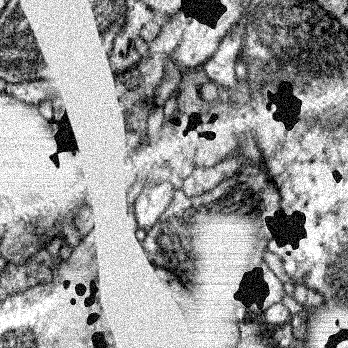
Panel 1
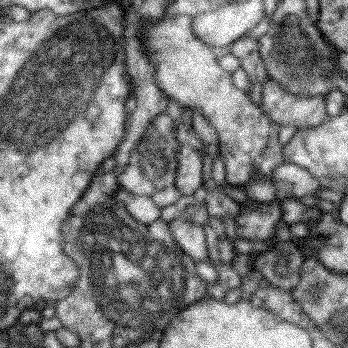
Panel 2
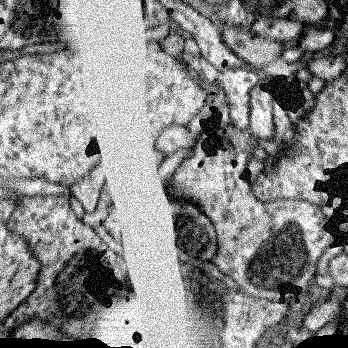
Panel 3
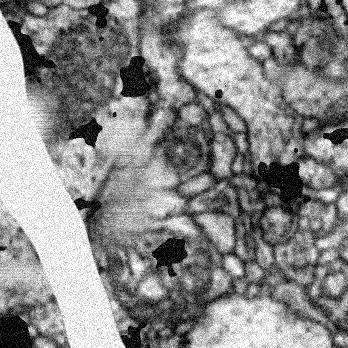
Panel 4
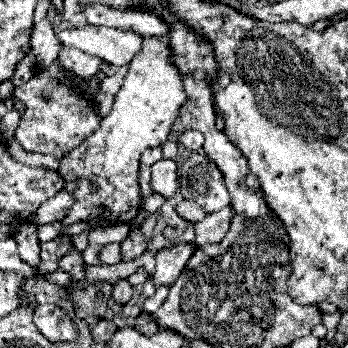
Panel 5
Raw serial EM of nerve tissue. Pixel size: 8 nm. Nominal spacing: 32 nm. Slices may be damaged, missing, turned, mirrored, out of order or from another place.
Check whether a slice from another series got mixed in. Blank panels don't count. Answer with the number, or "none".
3

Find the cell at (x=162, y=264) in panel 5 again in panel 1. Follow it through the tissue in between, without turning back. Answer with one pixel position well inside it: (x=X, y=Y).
(x=152, y=201)

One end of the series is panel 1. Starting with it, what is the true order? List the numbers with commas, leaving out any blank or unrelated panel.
1, 2, 4, 5

